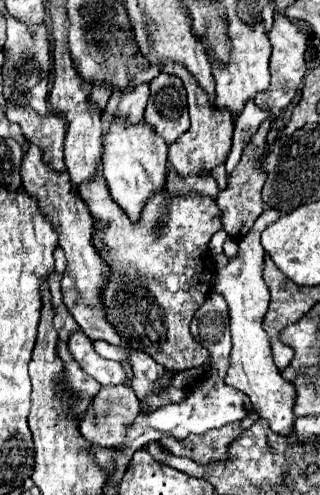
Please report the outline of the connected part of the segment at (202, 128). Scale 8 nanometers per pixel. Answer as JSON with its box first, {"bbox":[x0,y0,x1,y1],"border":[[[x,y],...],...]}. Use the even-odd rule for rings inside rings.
{"bbox":[162,62,234,176],"border":[[[164,62],[162,70],[168,74],[174,74],[178,78],[182,78],[184,88],[188,92],[188,110],[190,110],[190,128],[174,142],[168,146],[168,160],[170,166],[180,174],[180,176],[188,176],[188,174],[202,174],[202,172],[210,172],[214,166],[224,164],[228,154],[230,154],[230,146],[232,146],[232,130],[234,130],[234,122],[232,116],[228,116],[228,110],[218,110],[216,106],[210,104],[208,94],[204,88],[200,88],[200,84],[196,82],[196,78],[180,64],[176,62]]]}

